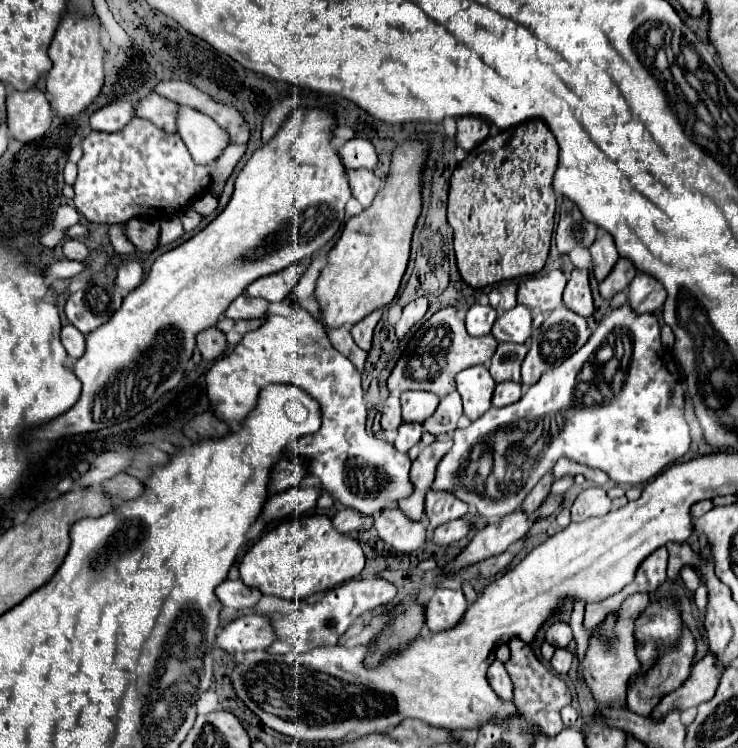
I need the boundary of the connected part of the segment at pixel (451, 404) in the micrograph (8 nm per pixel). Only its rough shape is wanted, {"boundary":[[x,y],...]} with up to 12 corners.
{"boundary":[[454,391],[422,425],[432,435],[452,433],[462,417]]}

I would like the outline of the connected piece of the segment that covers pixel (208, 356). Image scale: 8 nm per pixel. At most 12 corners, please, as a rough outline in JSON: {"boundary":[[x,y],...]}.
{"boundary":[[220,329],[202,331],[196,337],[206,361],[214,361],[226,349]]}

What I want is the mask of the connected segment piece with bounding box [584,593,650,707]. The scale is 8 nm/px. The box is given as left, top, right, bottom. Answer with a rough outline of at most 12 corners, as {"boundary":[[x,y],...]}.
{"boundary":[[636,593],[618,609],[618,641],[596,637],[584,659],[584,679],[596,703],[622,707],[628,679],[642,667],[634,625],[650,605]]}

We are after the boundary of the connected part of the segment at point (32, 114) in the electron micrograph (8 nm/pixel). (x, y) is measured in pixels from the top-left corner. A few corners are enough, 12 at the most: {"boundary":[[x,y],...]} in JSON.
{"boundary":[[12,89],[6,97],[10,135],[24,143],[52,123],[40,89]]}

